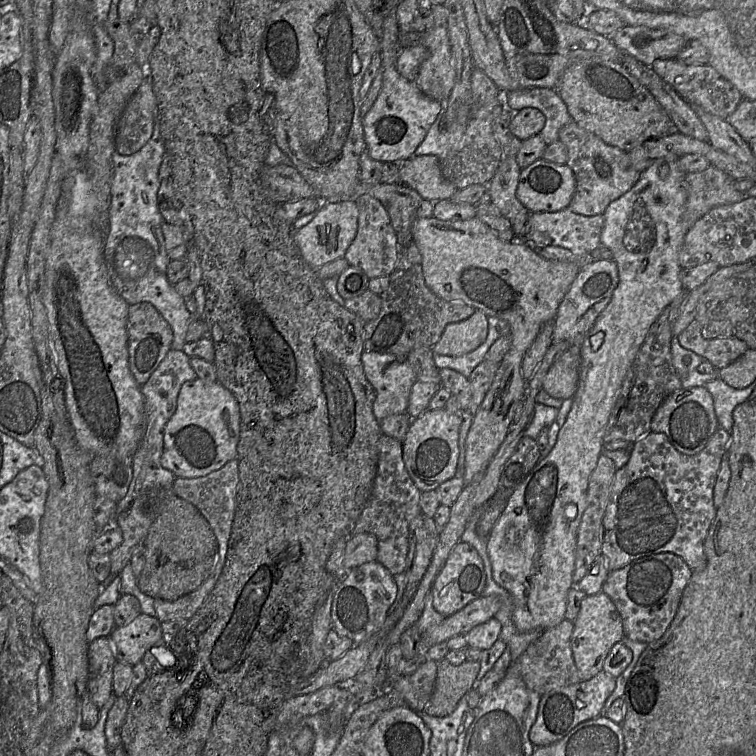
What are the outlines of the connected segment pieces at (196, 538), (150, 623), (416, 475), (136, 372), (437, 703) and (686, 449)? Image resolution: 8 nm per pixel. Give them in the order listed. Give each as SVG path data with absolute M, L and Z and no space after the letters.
M171 496L164 509L149 528L144 542L145 564L137 578L138 588L146 595L165 601L174 601L197 590L209 577L217 558L217 540L208 521L190 502Z
M144 613L125 626L115 627L109 637L117 662L132 666L140 663L148 650L166 640L161 622Z
M446 408L428 409L412 420L402 442L403 461L411 479L421 492L437 489L457 473L461 412L452 413Z
M149 302L130 305L128 315L129 367L136 382L145 384L171 350L173 330L161 313Z
M446 659L437 662L434 690L422 711L433 717L450 715L459 700L476 687L479 671L479 661L465 661L459 665L453 665Z
M704 386L681 388L670 394L656 410L650 432L664 433L670 443L684 455L698 454L718 429L713 398Z

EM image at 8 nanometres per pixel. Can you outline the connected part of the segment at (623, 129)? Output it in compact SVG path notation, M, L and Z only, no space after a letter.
M599 57L575 62L565 69L555 90L566 104L573 121L605 143L626 152L650 138L678 132L650 91L618 62Z

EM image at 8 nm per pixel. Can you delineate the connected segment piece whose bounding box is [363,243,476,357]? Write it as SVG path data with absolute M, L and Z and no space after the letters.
M411 243L390 274L388 288L381 294L382 307L376 319L363 328L365 351L389 353L407 357L417 347L433 346L441 338L449 323L470 317L476 309L463 301L446 301L433 293L425 283L422 256L415 243Z

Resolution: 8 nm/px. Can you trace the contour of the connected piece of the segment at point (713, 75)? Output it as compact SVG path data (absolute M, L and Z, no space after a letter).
M672 58L658 59L651 67L691 107L699 107L720 118L726 119L743 99L738 89L708 64L686 65L677 58Z

